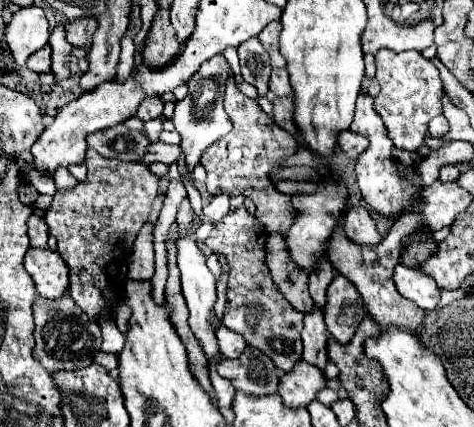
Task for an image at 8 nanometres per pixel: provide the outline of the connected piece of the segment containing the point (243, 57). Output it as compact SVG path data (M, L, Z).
M251 38L243 42L239 48L239 60L241 60L241 70L243 70L243 80L253 84L259 90L259 96L267 94L267 80L271 74L271 64L269 64L269 54L263 48L263 44L257 38Z

